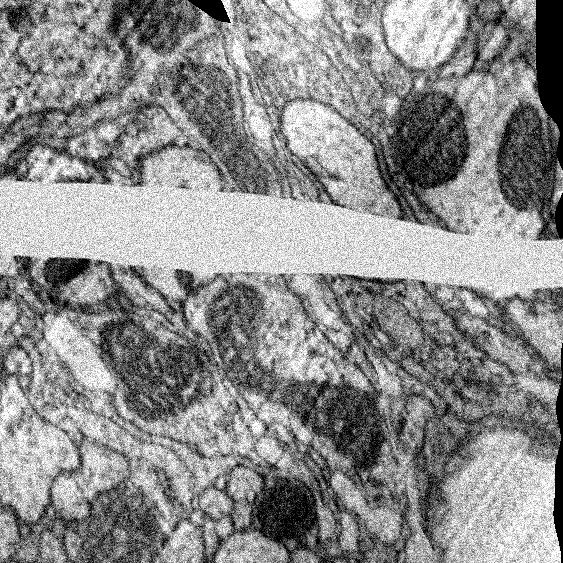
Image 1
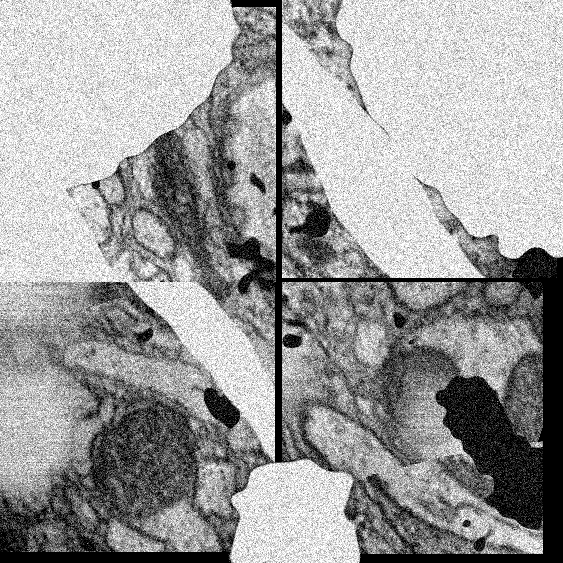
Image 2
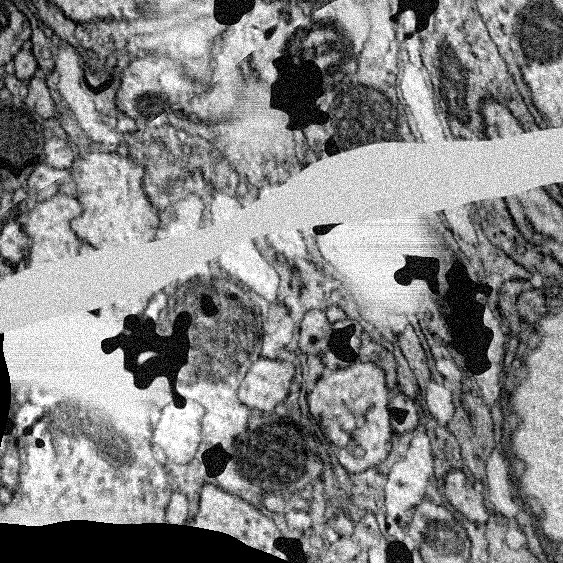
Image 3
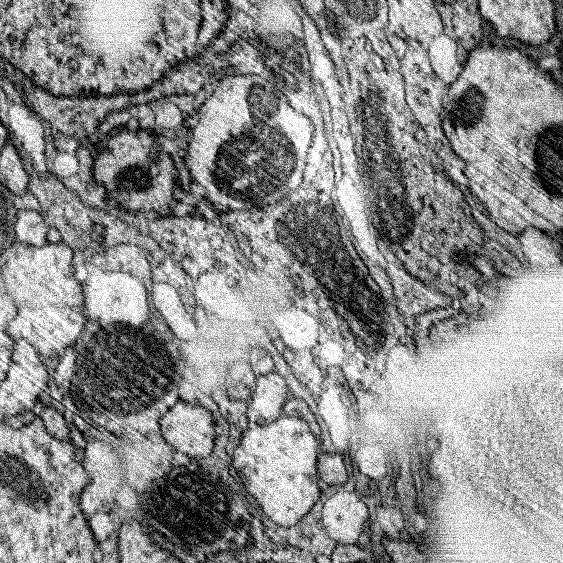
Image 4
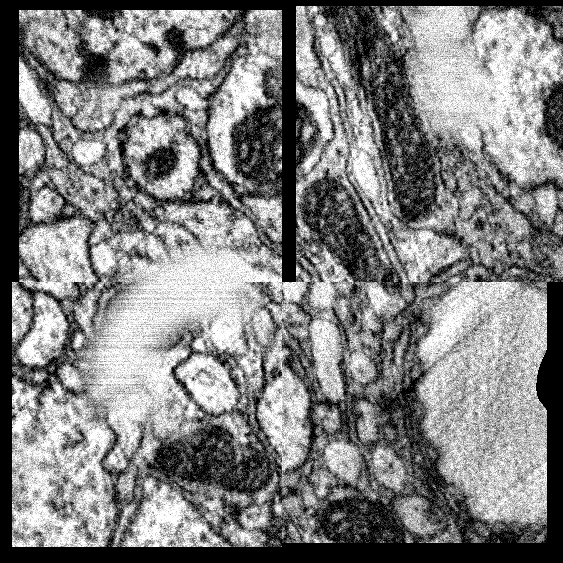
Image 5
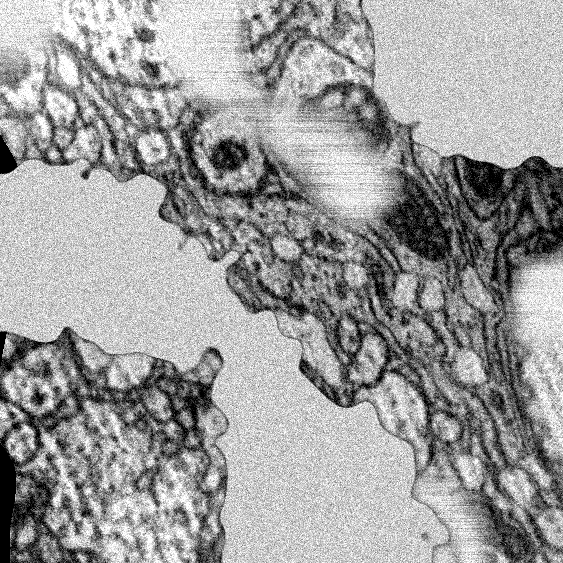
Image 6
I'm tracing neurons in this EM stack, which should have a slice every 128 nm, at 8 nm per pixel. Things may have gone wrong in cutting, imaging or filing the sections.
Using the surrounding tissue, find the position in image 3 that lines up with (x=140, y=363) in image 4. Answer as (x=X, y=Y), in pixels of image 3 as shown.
(x=224, y=315)

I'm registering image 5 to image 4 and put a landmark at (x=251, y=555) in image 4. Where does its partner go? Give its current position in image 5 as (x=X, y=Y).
(x=268, y=510)

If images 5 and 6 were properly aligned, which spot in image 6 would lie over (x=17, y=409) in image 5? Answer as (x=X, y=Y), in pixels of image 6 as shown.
(x=101, y=441)

